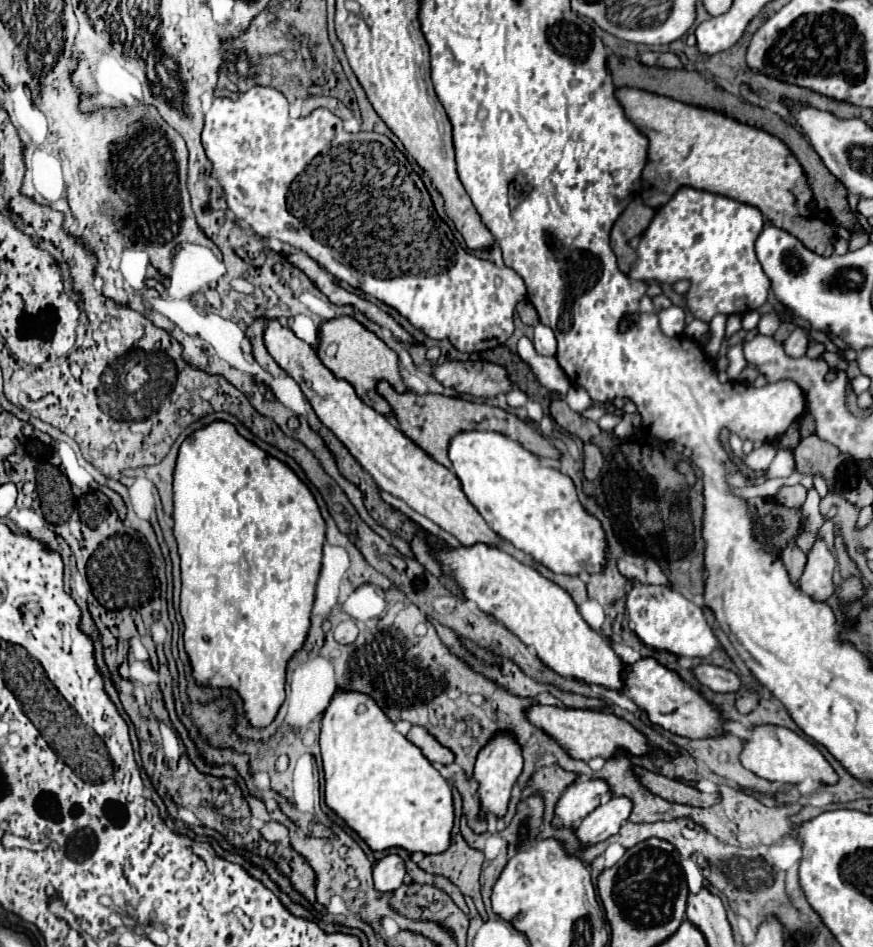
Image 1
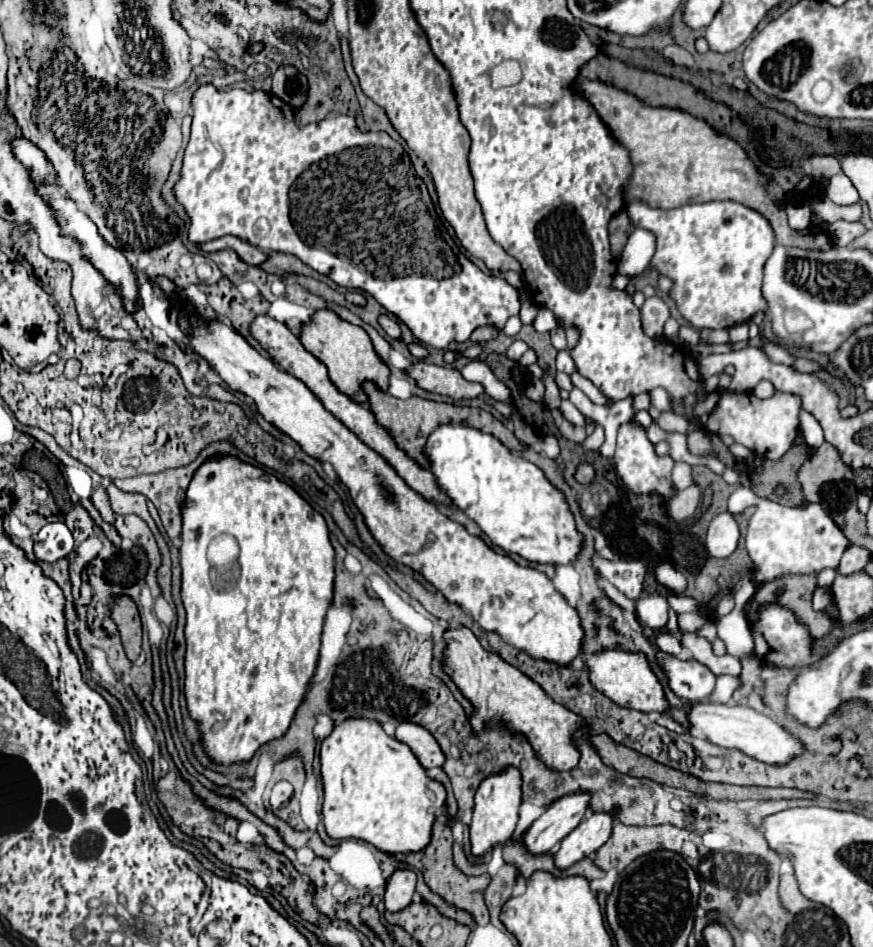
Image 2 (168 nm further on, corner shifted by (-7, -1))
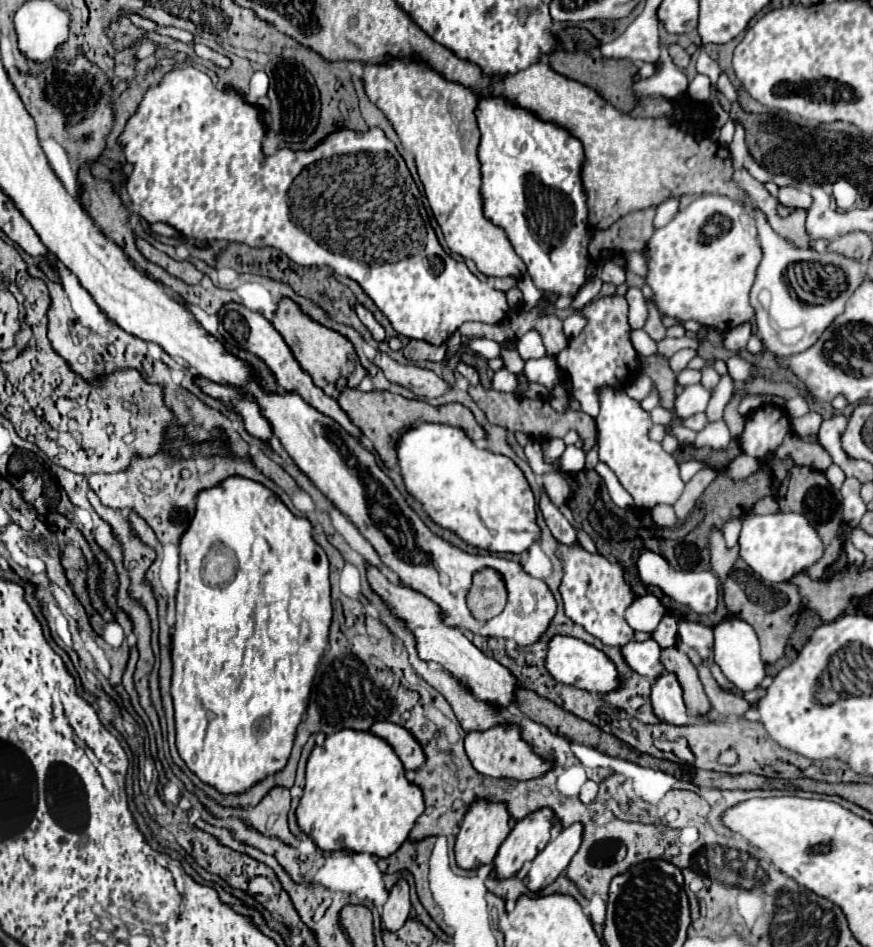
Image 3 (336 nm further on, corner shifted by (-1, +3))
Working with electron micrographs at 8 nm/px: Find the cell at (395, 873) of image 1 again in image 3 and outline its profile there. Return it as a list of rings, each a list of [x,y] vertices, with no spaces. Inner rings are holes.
[[[400,880],[392,890],[382,908],[382,924],[386,930],[400,930],[410,916],[410,896],[408,896],[408,882]]]

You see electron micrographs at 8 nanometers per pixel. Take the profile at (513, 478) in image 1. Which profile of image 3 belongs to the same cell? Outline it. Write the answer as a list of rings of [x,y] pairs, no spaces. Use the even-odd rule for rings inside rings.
[[[426,422],[400,436],[396,454],[406,492],[440,528],[488,552],[520,554],[538,542],[536,500],[510,458],[476,448],[460,428]]]

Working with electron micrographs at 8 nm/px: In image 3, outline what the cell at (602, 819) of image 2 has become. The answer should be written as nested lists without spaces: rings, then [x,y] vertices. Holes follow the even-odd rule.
[[[572,824],[564,828],[546,848],[532,860],[532,870],[528,870],[526,886],[530,892],[540,892],[550,886],[568,866],[582,840],[582,824]]]

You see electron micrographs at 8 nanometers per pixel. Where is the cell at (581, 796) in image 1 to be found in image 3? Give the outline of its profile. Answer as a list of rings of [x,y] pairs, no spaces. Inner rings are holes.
[[[540,808],[524,820],[516,822],[494,858],[496,878],[512,878],[522,870],[524,862],[534,860],[550,840],[552,822],[554,814],[550,808]]]

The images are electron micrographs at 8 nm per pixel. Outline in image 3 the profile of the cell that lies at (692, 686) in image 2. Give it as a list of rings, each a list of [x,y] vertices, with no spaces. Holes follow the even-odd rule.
[[[654,640],[644,642],[628,642],[620,648],[624,662],[638,672],[640,676],[648,678],[650,682],[656,680],[662,674],[662,662],[660,662],[660,646]]]

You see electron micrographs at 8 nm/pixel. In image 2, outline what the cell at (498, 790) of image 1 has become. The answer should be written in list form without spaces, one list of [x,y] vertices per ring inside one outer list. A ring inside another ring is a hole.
[[[506,766],[506,770],[500,770],[498,774],[490,774],[480,782],[474,798],[474,816],[470,824],[470,842],[472,842],[472,852],[476,856],[482,856],[484,852],[512,838],[518,822],[520,800],[522,800],[522,774],[514,766]]]

